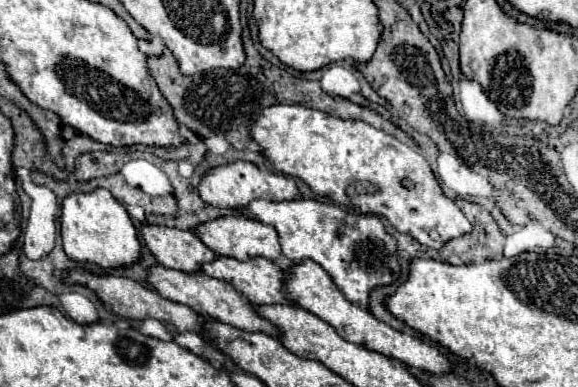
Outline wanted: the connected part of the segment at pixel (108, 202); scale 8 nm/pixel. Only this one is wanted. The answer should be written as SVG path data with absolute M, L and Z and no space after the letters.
M107 189L89 193L71 193L61 201L61 239L67 257L85 263L97 263L103 269L131 265L139 259L141 243L125 207L113 199Z

